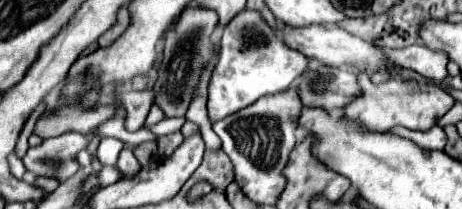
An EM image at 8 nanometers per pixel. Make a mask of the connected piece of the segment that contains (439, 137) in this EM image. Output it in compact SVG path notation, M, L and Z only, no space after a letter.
M394 126L388 132L396 134L400 138L408 138L408 140L412 140L414 144L418 144L424 150L442 150L444 144L446 144L446 134L438 126L432 126L428 132L414 132L414 130L408 130L404 126Z

